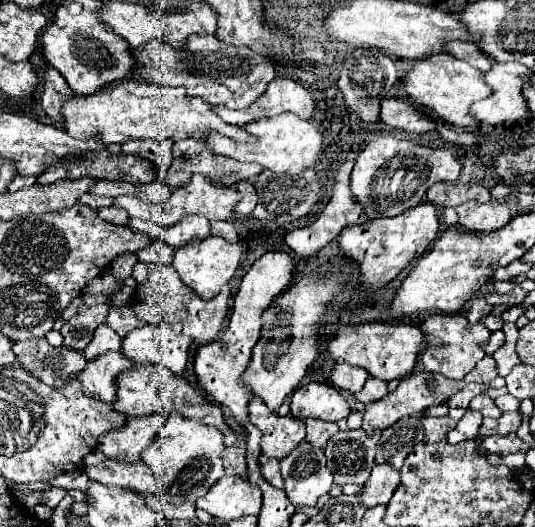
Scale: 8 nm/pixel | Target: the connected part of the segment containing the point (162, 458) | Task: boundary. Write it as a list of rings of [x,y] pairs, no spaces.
[[[180,412],[170,414],[166,424],[156,432],[156,438],[152,438],[152,444],[142,452],[142,470],[148,472],[136,472],[138,492],[152,495],[164,492],[164,498],[172,504],[182,502],[196,502],[200,496],[208,492],[208,488],[224,476],[222,466],[222,454],[224,450],[224,434],[214,428],[200,422],[192,422],[190,418],[184,418]]]

